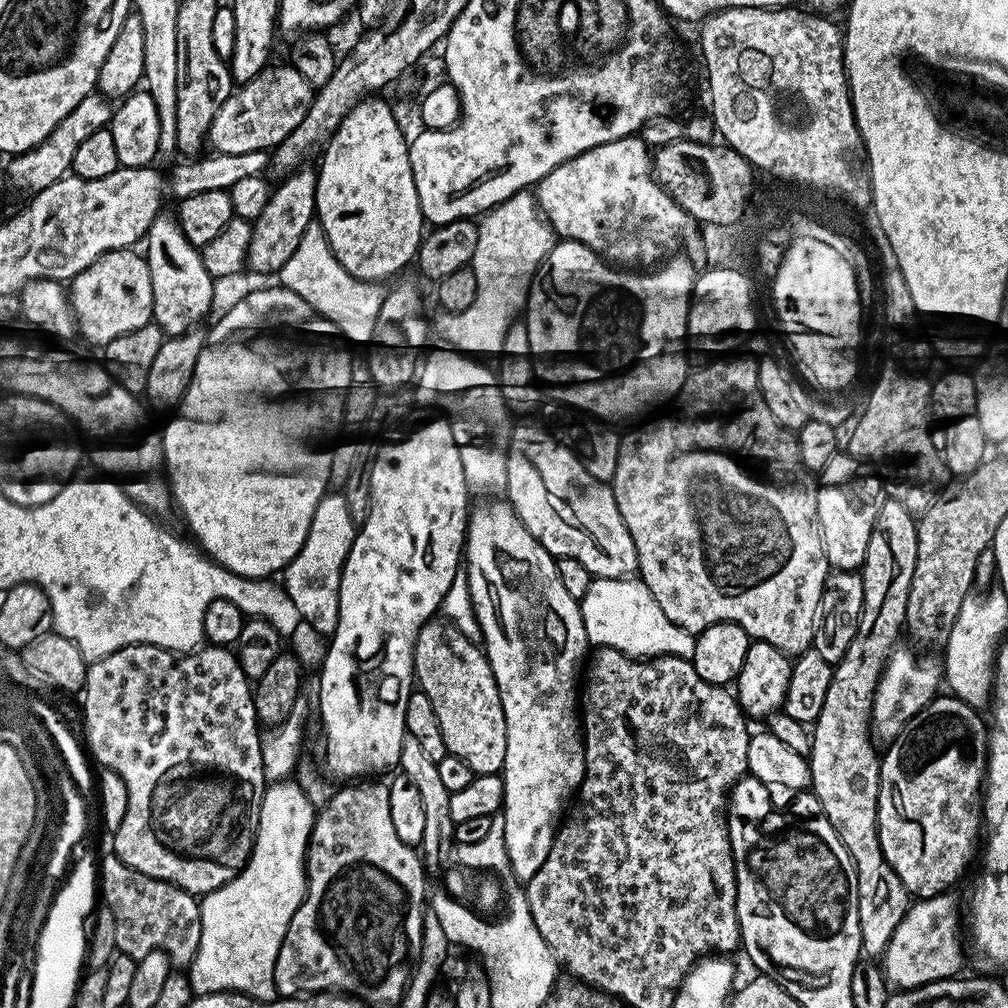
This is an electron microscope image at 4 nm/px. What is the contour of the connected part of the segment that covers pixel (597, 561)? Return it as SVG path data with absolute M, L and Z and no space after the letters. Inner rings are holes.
M520 424L511 429L506 441L508 457L507 503L511 504L518 518L538 538L538 542L550 555L557 558L574 558L590 570L594 578L631 577L637 571L634 538L630 538L630 530L626 530L626 522L622 522L622 514L618 514L618 502L614 502L611 487L605 481L594 478L586 466L578 462L578 458L564 444L560 444L551 432L543 427L535 428L532 424Z

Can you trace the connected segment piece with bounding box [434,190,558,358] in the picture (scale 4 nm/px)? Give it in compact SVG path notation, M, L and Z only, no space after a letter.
M525 190L522 192L516 192L510 198L506 198L501 204L497 204L495 208L488 209L483 213L482 219L479 221L480 229L478 230L478 247L474 250L474 258L471 262L472 273L478 278L478 294L474 298L473 304L461 312L445 312L443 310L437 311L435 320L434 316L434 332L441 336L443 343L449 348L455 348L456 351L464 353L466 356L473 358L488 358L484 356L495 357L502 350L502 346L506 342L506 330L511 326L512 321L517 319L521 315L522 309L528 302L528 290L532 287L532 279L536 276L536 271L540 268L540 264L550 254L550 250L558 243L558 237L555 232L552 231L552 227L545 220L544 215L540 212L540 206L536 202L536 197L531 191Z

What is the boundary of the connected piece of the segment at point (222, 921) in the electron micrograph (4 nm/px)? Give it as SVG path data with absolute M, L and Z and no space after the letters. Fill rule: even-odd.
M272 782L265 787L256 827L256 841L252 844L248 863L233 880L218 890L203 893L200 900L202 938L198 942L198 954L186 972L196 996L213 996L216 992L226 992L265 1002L277 999L274 966L278 962L278 950L286 938L290 918L294 918L308 888L306 853L316 813L317 809L299 783Z

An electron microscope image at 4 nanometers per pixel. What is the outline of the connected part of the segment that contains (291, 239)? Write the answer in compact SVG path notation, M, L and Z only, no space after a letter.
M301 166L295 172L289 172L273 187L270 202L258 214L252 225L252 237L248 247L247 267L256 272L272 272L278 274L282 266L286 266L294 254L298 242L302 242L302 234L306 234L306 226L316 220L316 174L315 167Z

